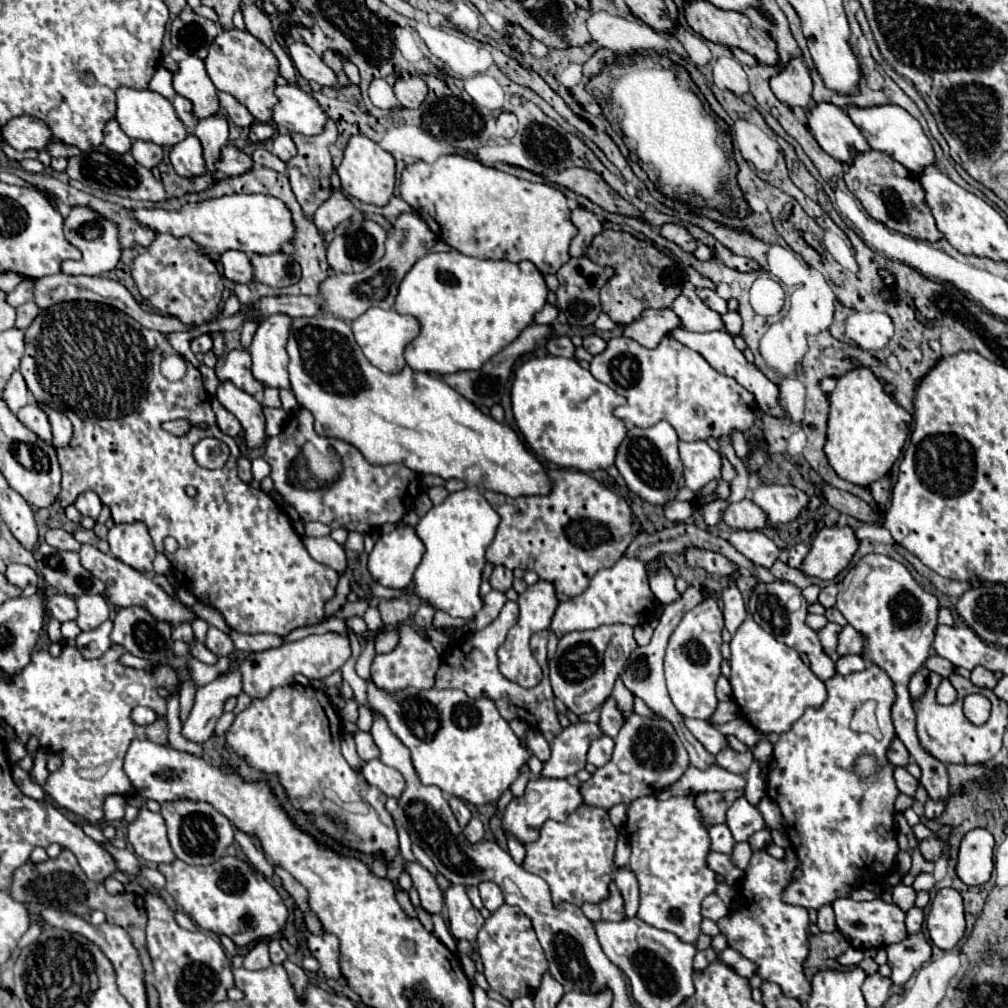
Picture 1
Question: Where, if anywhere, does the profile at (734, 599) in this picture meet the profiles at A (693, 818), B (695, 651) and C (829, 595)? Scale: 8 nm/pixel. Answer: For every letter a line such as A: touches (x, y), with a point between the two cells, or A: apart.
A: apart
B: touches (723, 619)
C: apart

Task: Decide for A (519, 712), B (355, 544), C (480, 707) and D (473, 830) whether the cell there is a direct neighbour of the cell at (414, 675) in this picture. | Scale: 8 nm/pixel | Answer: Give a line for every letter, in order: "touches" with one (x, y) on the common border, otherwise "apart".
A: touches (437, 670)
B: apart
C: touches (400, 688)
D: apart

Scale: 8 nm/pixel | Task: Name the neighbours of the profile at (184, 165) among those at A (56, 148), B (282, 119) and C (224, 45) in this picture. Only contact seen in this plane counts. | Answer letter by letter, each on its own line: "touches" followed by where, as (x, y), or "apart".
A: apart
B: apart
C: apart

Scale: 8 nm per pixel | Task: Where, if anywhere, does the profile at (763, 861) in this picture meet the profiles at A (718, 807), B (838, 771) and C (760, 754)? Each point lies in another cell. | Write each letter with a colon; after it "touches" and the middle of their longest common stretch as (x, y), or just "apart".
A: apart
B: touches (790, 903)
C: apart

